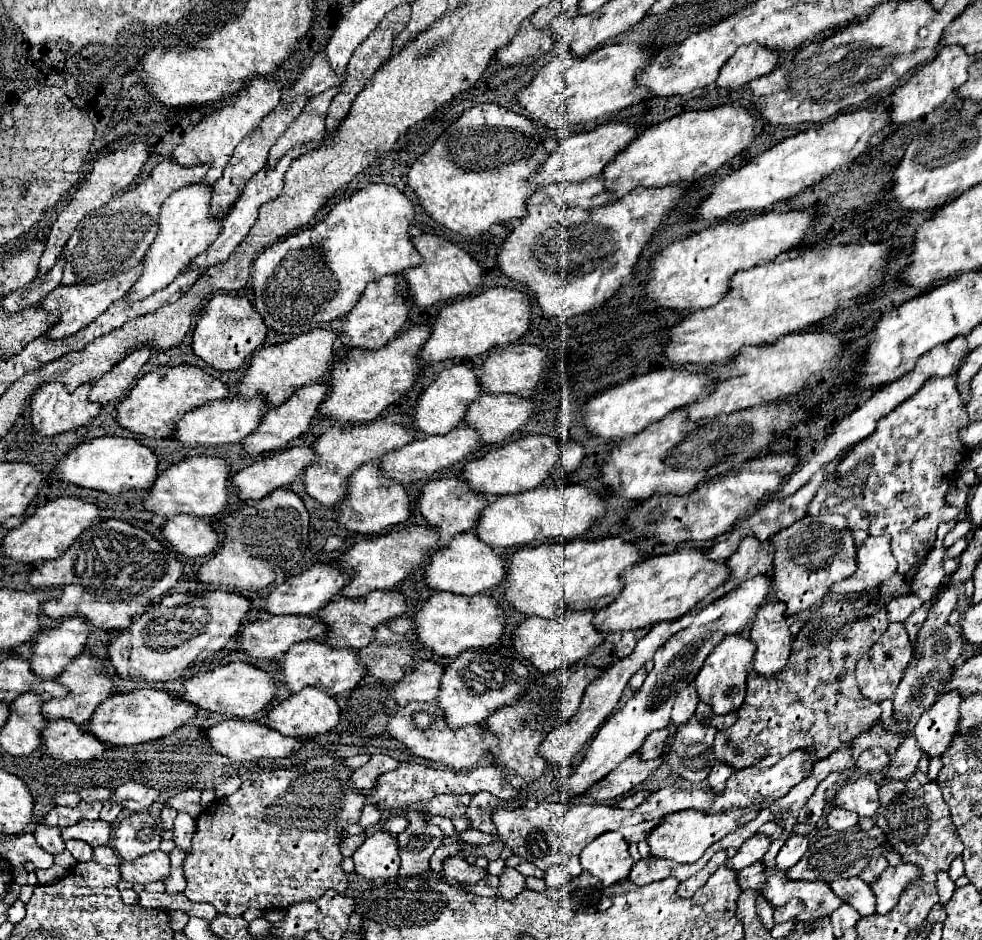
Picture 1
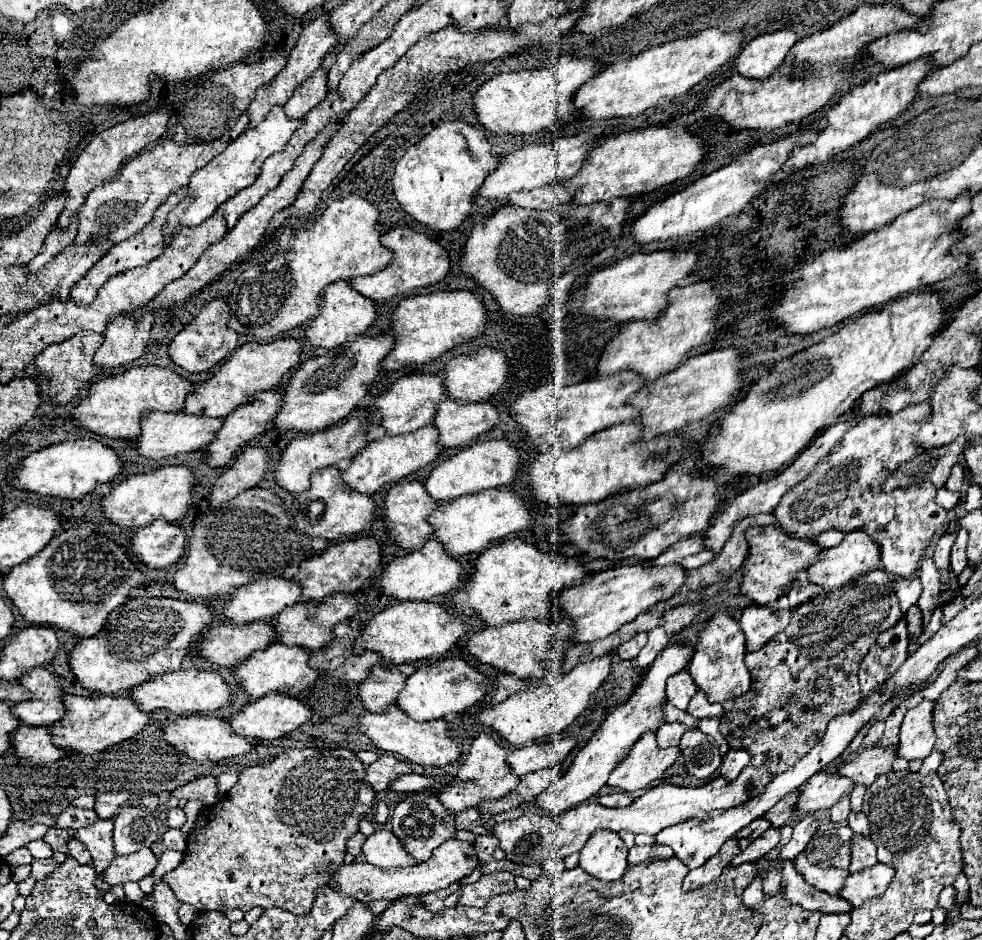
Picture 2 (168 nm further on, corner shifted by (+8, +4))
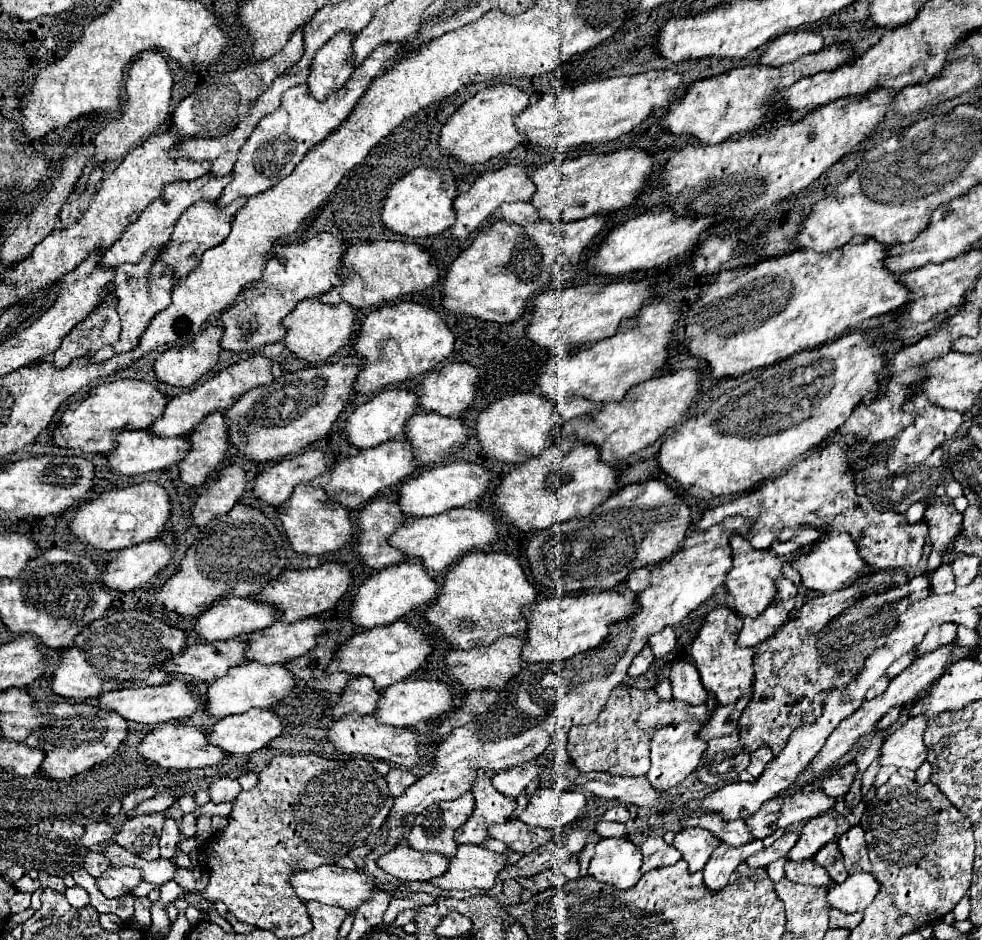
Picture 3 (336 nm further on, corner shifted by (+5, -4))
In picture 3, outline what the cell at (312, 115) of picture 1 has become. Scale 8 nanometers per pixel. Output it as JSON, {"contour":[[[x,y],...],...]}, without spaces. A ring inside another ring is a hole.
{"contour":[[[337,33],[315,57],[307,87],[309,95],[317,101],[325,101],[335,95],[341,85],[347,83],[351,75],[351,65],[347,65],[347,57],[351,57],[351,41],[355,37],[347,37],[345,33]]]}

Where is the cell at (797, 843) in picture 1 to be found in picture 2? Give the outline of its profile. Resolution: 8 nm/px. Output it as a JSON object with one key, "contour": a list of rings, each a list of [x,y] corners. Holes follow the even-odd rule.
{"contour":[[[806,815],[802,821],[798,821],[794,825],[792,839],[780,849],[780,859],[784,859],[784,861],[790,859],[792,861],[798,853],[802,853],[818,827],[820,827],[820,823],[814,819],[814,815]]]}

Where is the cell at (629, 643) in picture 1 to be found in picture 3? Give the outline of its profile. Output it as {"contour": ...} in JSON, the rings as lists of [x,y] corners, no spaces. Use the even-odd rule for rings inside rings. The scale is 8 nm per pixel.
{"contour":[[[645,645],[645,647],[643,647],[643,651],[635,655],[635,659],[633,659],[631,667],[629,667],[629,675],[631,675],[631,677],[643,675],[643,673],[645,673],[645,671],[651,667],[651,663],[653,663],[653,657],[651,657],[651,649]]]}

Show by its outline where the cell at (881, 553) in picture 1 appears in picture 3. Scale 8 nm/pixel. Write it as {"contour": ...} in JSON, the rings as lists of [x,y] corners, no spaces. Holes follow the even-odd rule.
{"contour":[[[835,533],[831,537],[821,537],[817,547],[807,553],[799,555],[799,559],[793,561],[793,569],[801,575],[801,583],[805,589],[817,591],[817,593],[833,593],[843,587],[849,587],[855,583],[861,575],[865,575],[867,563],[863,561],[859,547],[847,533]]]}

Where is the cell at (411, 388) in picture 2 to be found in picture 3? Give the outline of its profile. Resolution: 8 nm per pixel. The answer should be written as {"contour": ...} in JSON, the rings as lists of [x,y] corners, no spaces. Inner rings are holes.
{"contour":[[[389,389],[379,393],[375,399],[367,401],[365,405],[357,407],[349,419],[347,419],[347,435],[349,441],[359,447],[359,449],[367,449],[367,447],[375,447],[381,445],[385,441],[401,441],[405,439],[405,425],[407,421],[417,415],[419,409],[419,397],[417,393],[411,393],[407,389]]]}

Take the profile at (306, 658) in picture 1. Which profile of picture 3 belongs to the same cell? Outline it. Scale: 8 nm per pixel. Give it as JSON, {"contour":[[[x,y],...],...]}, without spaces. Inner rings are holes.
{"contour":[[[245,661],[243,665],[235,665],[235,669],[227,671],[225,677],[209,683],[207,711],[217,717],[227,717],[235,713],[245,713],[251,707],[271,709],[293,689],[295,689],[295,679],[285,665],[261,665],[257,661]]]}

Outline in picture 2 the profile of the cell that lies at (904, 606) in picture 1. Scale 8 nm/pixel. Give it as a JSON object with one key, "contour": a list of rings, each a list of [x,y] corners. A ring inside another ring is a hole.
{"contour":[[[908,577],[908,579],[898,579],[894,583],[894,593],[900,599],[900,607],[906,613],[912,605],[916,605],[918,597],[920,597],[920,579],[918,577]]]}

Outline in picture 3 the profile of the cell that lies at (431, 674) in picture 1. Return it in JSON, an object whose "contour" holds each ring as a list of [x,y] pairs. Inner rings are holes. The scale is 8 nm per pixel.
{"contour":[[[353,677],[341,695],[341,701],[333,707],[333,717],[353,711],[359,715],[375,715],[379,695],[381,691],[375,689],[369,677]]]}

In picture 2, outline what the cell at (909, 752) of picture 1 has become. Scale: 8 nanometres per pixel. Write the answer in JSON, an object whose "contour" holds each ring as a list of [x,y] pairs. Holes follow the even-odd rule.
{"contour":[[[866,747],[862,749],[852,761],[846,761],[838,767],[836,775],[848,777],[854,783],[872,785],[872,781],[880,773],[888,773],[892,769],[892,761],[896,759],[894,747],[882,749],[882,747]]]}

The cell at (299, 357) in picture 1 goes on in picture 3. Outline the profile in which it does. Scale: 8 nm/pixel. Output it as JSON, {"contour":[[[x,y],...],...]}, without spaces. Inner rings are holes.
{"contour":[[[253,355],[245,361],[239,361],[219,373],[215,373],[211,379],[207,379],[203,385],[195,385],[189,393],[181,393],[177,397],[173,397],[161,419],[157,419],[151,425],[151,433],[161,435],[161,437],[185,437],[191,433],[191,429],[195,429],[199,425],[199,421],[203,421],[203,417],[211,415],[213,411],[225,411],[229,407],[233,407],[237,403],[237,399],[255,387],[263,387],[263,385],[271,385],[273,383],[273,375],[271,375],[271,365],[273,361],[263,357],[263,355]]]}

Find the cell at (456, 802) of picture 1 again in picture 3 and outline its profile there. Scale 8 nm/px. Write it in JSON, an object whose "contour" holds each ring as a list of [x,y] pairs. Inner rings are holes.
{"contour":[[[511,819],[511,821],[501,823],[501,825],[491,825],[489,835],[491,835],[491,839],[503,841],[513,851],[531,853],[539,845],[547,843],[553,835],[557,835],[557,831],[531,827],[519,819]]]}

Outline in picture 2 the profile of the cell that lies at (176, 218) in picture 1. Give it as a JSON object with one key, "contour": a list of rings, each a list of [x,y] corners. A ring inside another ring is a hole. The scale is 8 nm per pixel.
{"contour":[[[270,109],[268,117],[248,129],[246,133],[242,133],[236,141],[228,143],[228,147],[218,155],[214,157],[206,167],[202,167],[200,171],[196,171],[190,179],[190,197],[186,197],[180,205],[176,205],[172,211],[170,211],[170,221],[168,221],[168,227],[166,227],[166,245],[170,245],[172,237],[176,235],[176,231],[180,227],[196,227],[200,225],[204,219],[208,219],[224,201],[228,201],[230,197],[234,197],[238,191],[242,191],[244,187],[252,185],[252,181],[256,181],[258,173],[260,173],[260,167],[262,163],[276,151],[282,151],[284,145],[290,141],[292,133],[304,125],[304,119],[290,119],[286,117],[284,109]]]}

